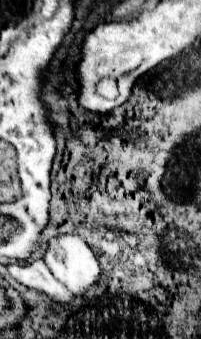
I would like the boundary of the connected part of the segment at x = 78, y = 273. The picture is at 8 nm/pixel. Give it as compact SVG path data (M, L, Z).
M76 230L50 238L44 262L72 294L80 294L90 288L102 272L94 252Z

